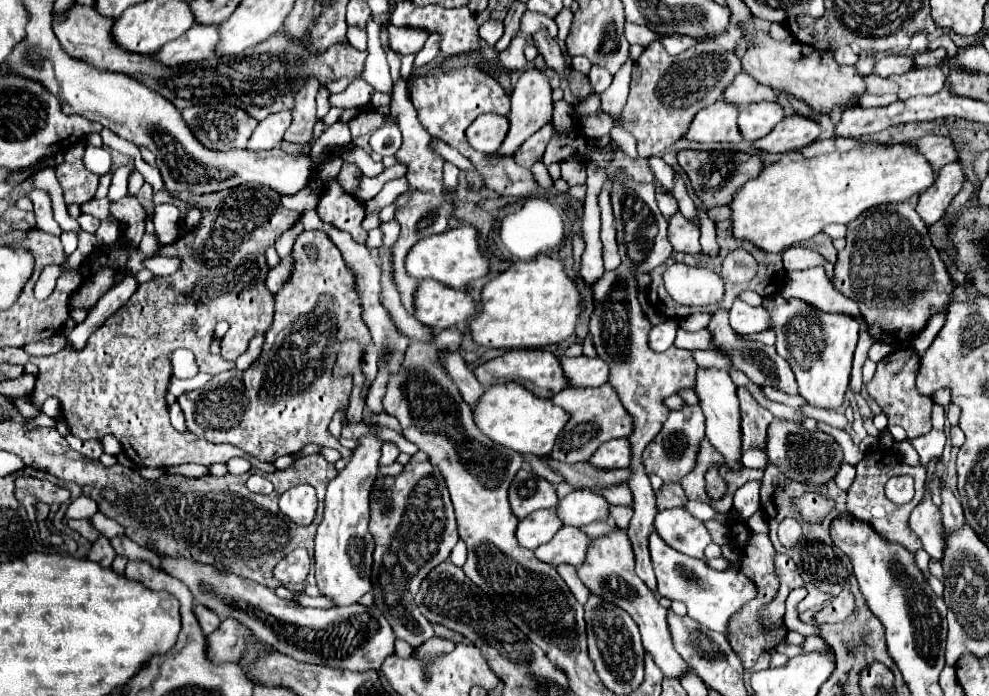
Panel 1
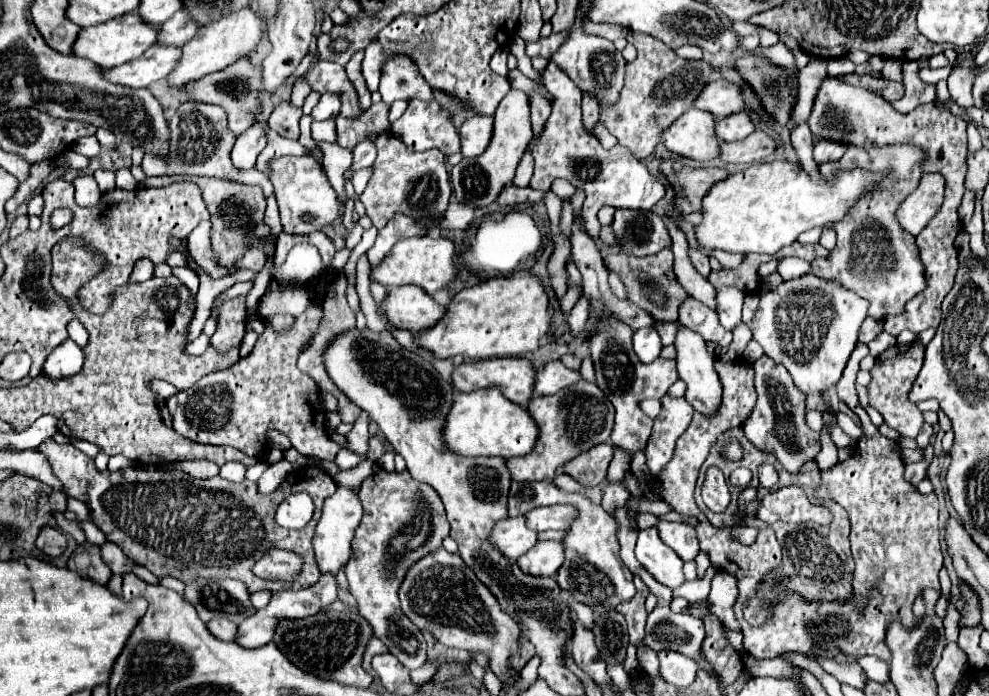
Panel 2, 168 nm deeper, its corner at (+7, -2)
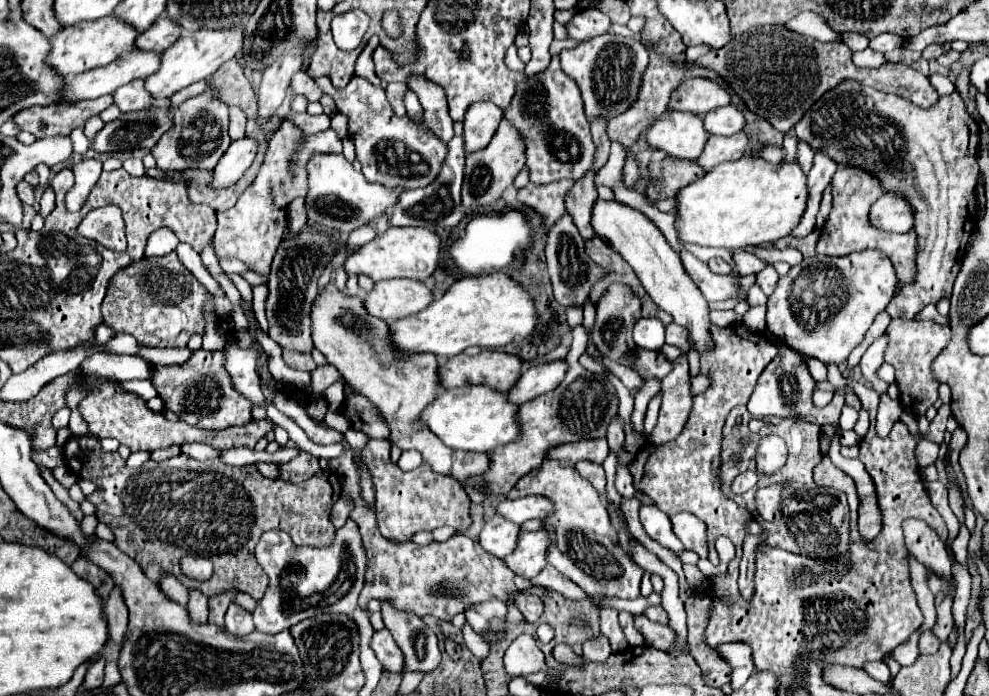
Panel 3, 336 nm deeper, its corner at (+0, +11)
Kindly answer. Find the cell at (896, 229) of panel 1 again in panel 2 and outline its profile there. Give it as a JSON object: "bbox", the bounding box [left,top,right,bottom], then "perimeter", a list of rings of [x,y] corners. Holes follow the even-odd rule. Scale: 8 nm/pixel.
{"bbox":[810,144,926,320],"perimeter":[[[910,144],[902,146],[872,146],[860,148],[850,146],[834,164],[822,164],[820,172],[826,178],[834,178],[834,170],[890,170],[866,198],[858,198],[854,202],[850,214],[842,218],[842,222],[834,222],[834,230],[838,236],[836,248],[826,258],[816,258],[810,262],[812,272],[824,280],[838,280],[844,288],[860,294],[862,298],[870,300],[870,316],[882,320],[886,314],[902,314],[904,304],[914,298],[918,292],[926,288],[924,272],[920,254],[916,248],[914,236],[906,234],[896,218],[894,212],[900,202],[918,186],[922,178],[922,150]]]}

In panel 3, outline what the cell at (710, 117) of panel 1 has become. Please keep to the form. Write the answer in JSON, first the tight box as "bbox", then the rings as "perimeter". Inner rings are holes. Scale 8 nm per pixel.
{"bbox":[647,111,709,159],"perimeter":[[[683,111],[663,113],[647,133],[647,141],[653,149],[661,149],[677,159],[697,159],[707,139],[709,133],[703,127],[703,119]]]}

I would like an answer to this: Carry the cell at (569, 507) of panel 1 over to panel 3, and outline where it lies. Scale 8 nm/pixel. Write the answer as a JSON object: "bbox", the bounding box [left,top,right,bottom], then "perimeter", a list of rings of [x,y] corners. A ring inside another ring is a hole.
{"bbox":[497,495,553,523],"perimeter":[[[529,495],[523,499],[503,499],[497,505],[497,513],[507,517],[513,523],[525,523],[529,519],[545,519],[553,513],[553,501],[549,501],[547,497],[541,495]]]}

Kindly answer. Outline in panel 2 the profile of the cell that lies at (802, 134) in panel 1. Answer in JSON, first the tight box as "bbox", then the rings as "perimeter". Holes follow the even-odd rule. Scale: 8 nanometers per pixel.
{"bbox":[720,130,774,164],"perimeter":[[[762,130],[752,132],[748,138],[740,142],[720,144],[720,158],[728,164],[752,164],[772,154],[774,154],[774,140]]]}

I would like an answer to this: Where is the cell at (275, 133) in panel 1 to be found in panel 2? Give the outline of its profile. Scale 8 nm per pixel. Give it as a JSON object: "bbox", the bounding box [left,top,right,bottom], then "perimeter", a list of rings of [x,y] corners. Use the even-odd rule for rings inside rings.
{"bbox":[230,122,266,170],"perimeter":[[[256,122],[254,126],[250,126],[242,136],[236,138],[236,144],[230,152],[230,160],[238,170],[248,170],[254,168],[258,154],[264,150],[266,146],[266,134],[264,134],[264,126],[262,122]]]}

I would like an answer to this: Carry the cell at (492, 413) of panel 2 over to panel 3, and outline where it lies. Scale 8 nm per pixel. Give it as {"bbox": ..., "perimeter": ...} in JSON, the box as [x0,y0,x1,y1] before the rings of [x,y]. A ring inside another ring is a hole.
{"bbox":[421,385,521,453],"perimeter":[[[469,385],[459,389],[443,389],[437,401],[421,413],[421,419],[447,447],[485,453],[521,437],[517,409],[519,405],[513,405],[505,393],[489,385]]]}

